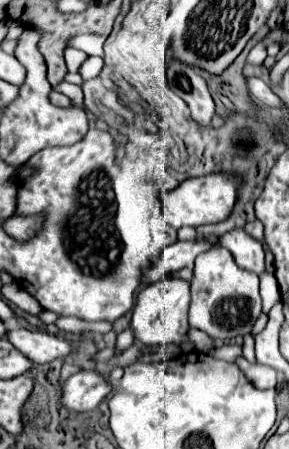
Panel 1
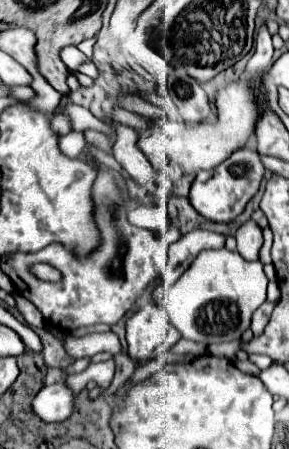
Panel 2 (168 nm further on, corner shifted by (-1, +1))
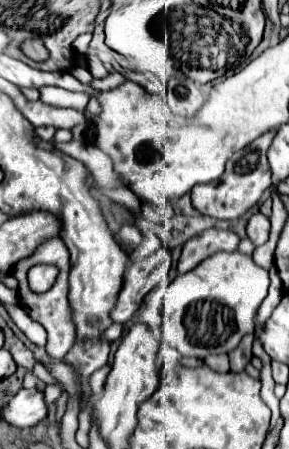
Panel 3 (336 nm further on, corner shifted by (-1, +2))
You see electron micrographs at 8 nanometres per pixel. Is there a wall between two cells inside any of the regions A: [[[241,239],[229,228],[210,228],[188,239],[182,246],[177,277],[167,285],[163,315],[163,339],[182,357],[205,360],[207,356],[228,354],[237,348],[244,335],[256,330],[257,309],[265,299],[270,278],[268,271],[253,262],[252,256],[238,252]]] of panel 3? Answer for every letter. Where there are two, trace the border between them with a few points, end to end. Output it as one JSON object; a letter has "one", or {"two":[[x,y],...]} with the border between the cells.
{"A":{"two":[[236,251],[219,250],[205,258],[191,270],[178,274]]}}

